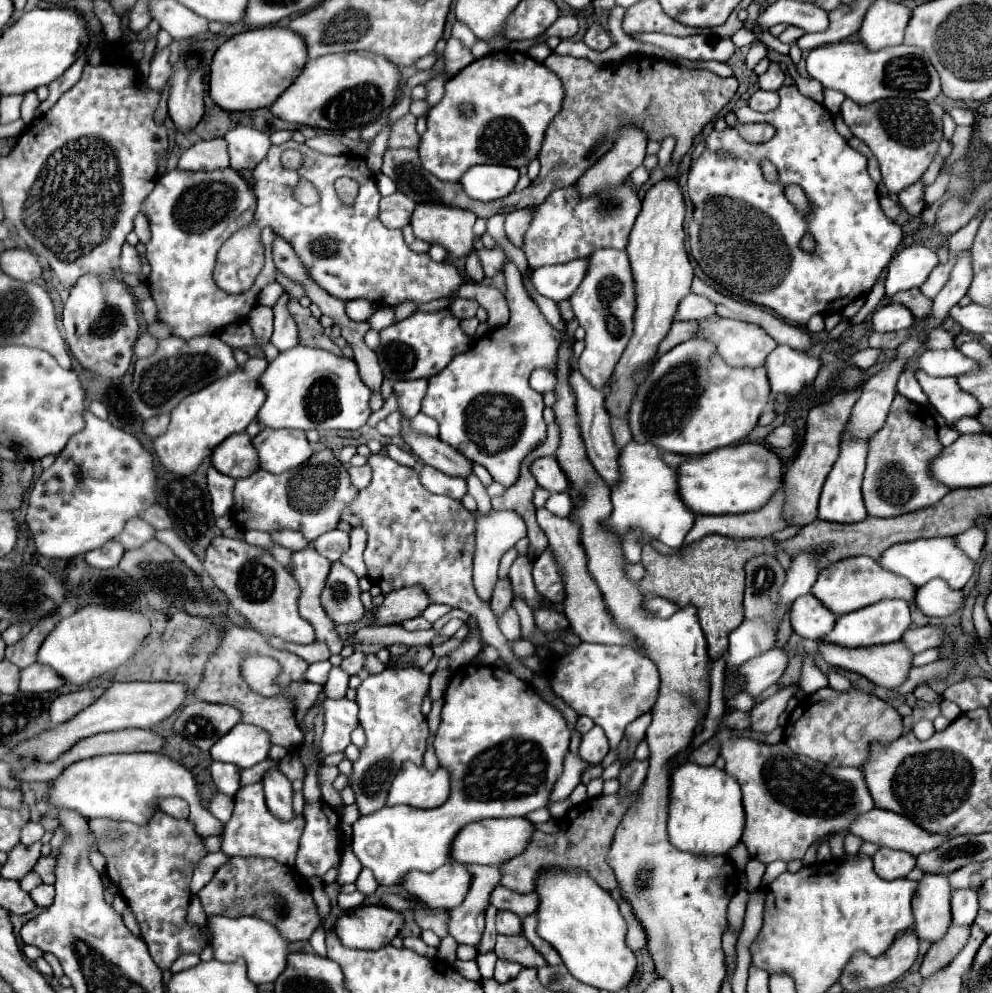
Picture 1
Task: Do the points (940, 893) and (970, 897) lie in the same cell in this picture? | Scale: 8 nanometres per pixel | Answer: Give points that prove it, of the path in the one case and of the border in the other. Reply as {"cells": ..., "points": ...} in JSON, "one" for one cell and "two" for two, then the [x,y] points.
{"cells":"two","points":[[953,890],[951,897],[953,925]]}

